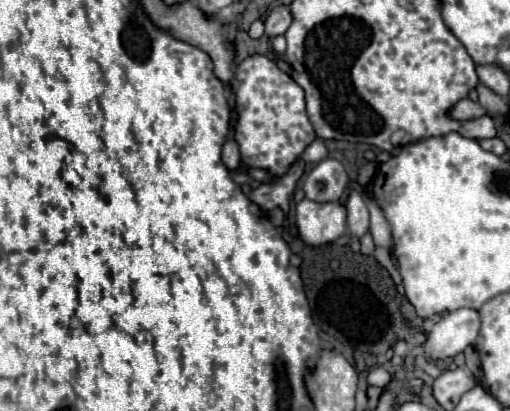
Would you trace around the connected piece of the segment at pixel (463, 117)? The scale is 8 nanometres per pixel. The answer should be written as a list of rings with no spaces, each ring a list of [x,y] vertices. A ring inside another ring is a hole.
[[[462,99],[454,105],[454,109],[450,111],[450,115],[458,121],[468,121],[468,119],[478,119],[482,115],[490,115],[480,103],[470,101],[470,99]]]

